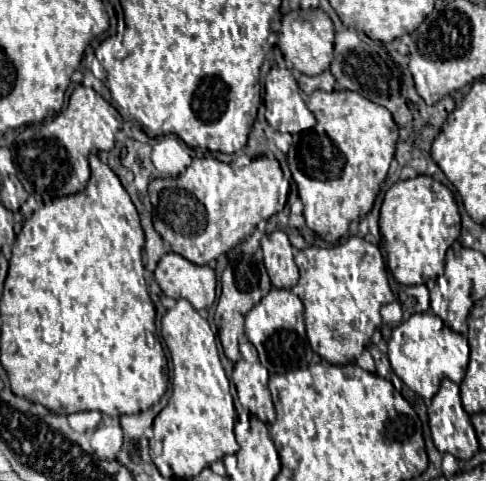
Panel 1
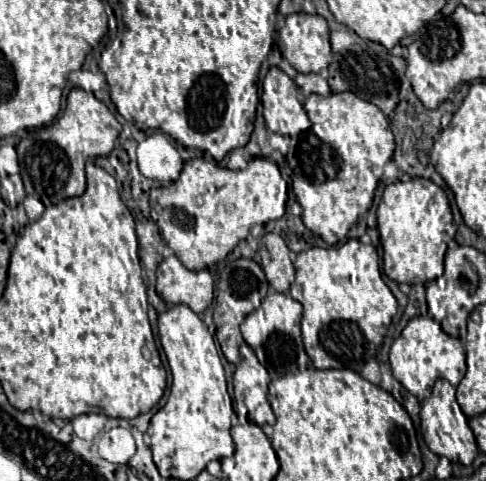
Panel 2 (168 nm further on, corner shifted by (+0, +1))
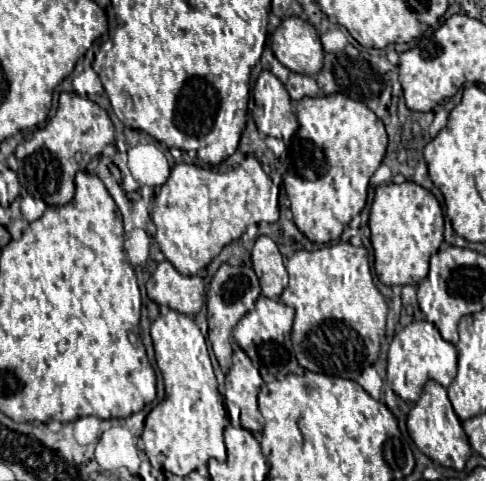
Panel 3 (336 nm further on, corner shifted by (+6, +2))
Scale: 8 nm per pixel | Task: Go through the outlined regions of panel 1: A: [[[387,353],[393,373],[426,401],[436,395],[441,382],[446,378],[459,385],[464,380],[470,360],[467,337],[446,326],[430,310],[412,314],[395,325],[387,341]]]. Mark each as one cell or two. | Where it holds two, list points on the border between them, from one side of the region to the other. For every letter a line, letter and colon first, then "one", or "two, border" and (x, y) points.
A: one

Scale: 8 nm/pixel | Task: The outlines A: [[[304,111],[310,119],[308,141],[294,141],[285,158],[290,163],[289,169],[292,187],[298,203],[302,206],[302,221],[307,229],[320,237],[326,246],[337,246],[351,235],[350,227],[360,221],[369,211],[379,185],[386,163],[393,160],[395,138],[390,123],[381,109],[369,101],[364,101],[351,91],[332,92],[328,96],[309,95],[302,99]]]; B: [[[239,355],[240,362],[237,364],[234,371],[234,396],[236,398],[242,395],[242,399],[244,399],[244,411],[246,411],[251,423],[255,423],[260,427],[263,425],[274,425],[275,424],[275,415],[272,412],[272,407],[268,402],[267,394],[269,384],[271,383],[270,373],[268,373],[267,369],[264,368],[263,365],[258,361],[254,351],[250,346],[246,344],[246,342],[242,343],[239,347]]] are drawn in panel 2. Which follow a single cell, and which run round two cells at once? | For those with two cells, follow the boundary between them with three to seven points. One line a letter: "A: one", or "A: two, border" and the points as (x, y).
A: one
B: one

